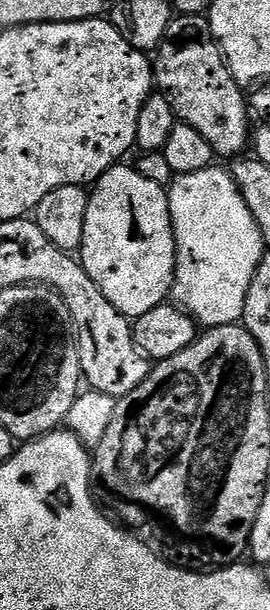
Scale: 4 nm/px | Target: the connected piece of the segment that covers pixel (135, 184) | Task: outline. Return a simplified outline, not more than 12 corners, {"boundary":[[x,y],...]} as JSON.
{"boundary":[[111,166],[78,251],[135,320],[176,281],[168,190]]}

